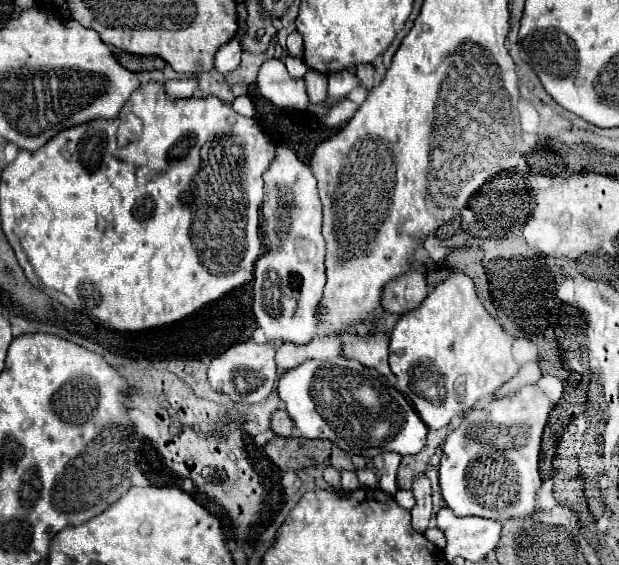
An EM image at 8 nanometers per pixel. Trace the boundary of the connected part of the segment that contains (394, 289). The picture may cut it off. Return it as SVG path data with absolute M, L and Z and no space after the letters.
M409 271L403 277L387 283L383 289L383 307L395 317L401 317L421 305L427 297L427 283L417 271Z

